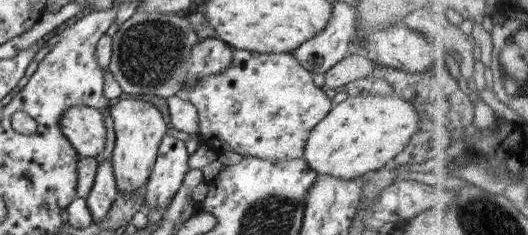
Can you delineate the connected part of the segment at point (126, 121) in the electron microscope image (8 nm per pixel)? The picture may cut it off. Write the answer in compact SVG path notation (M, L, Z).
M120 99L116 105L110 108L116 134L112 166L117 192L126 196L140 194L144 199L150 175L157 161L157 152L160 143L167 135L168 127L160 111L146 101Z

